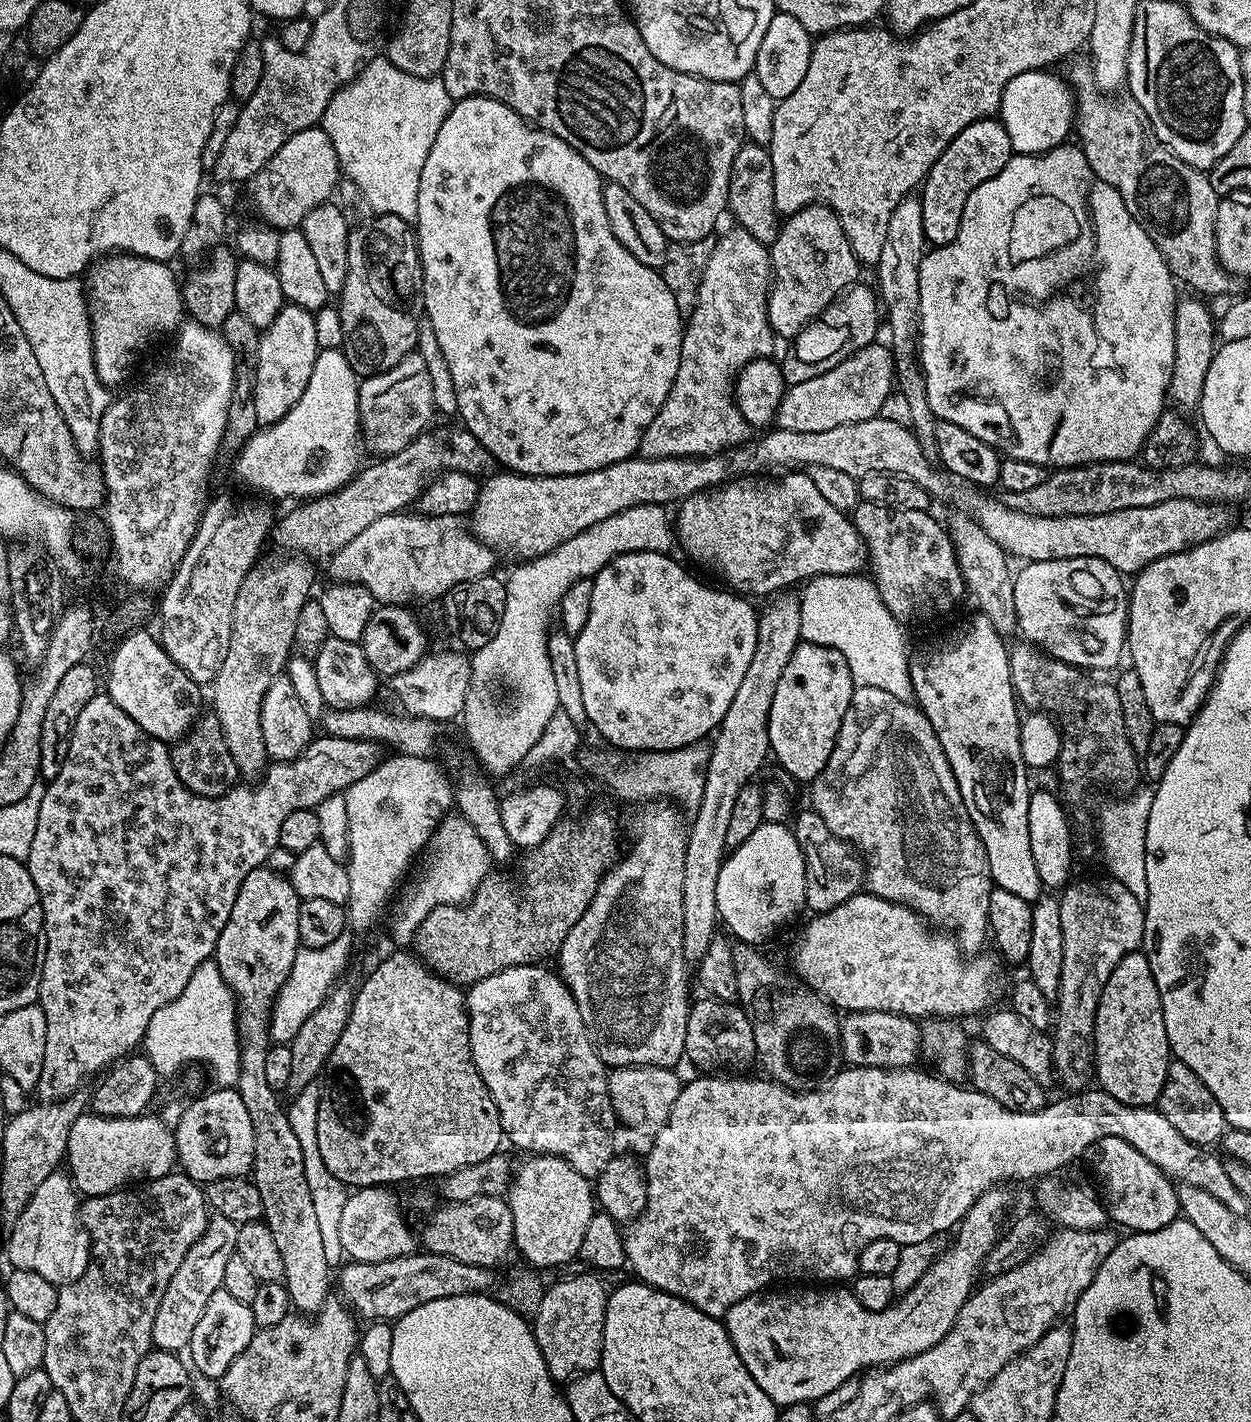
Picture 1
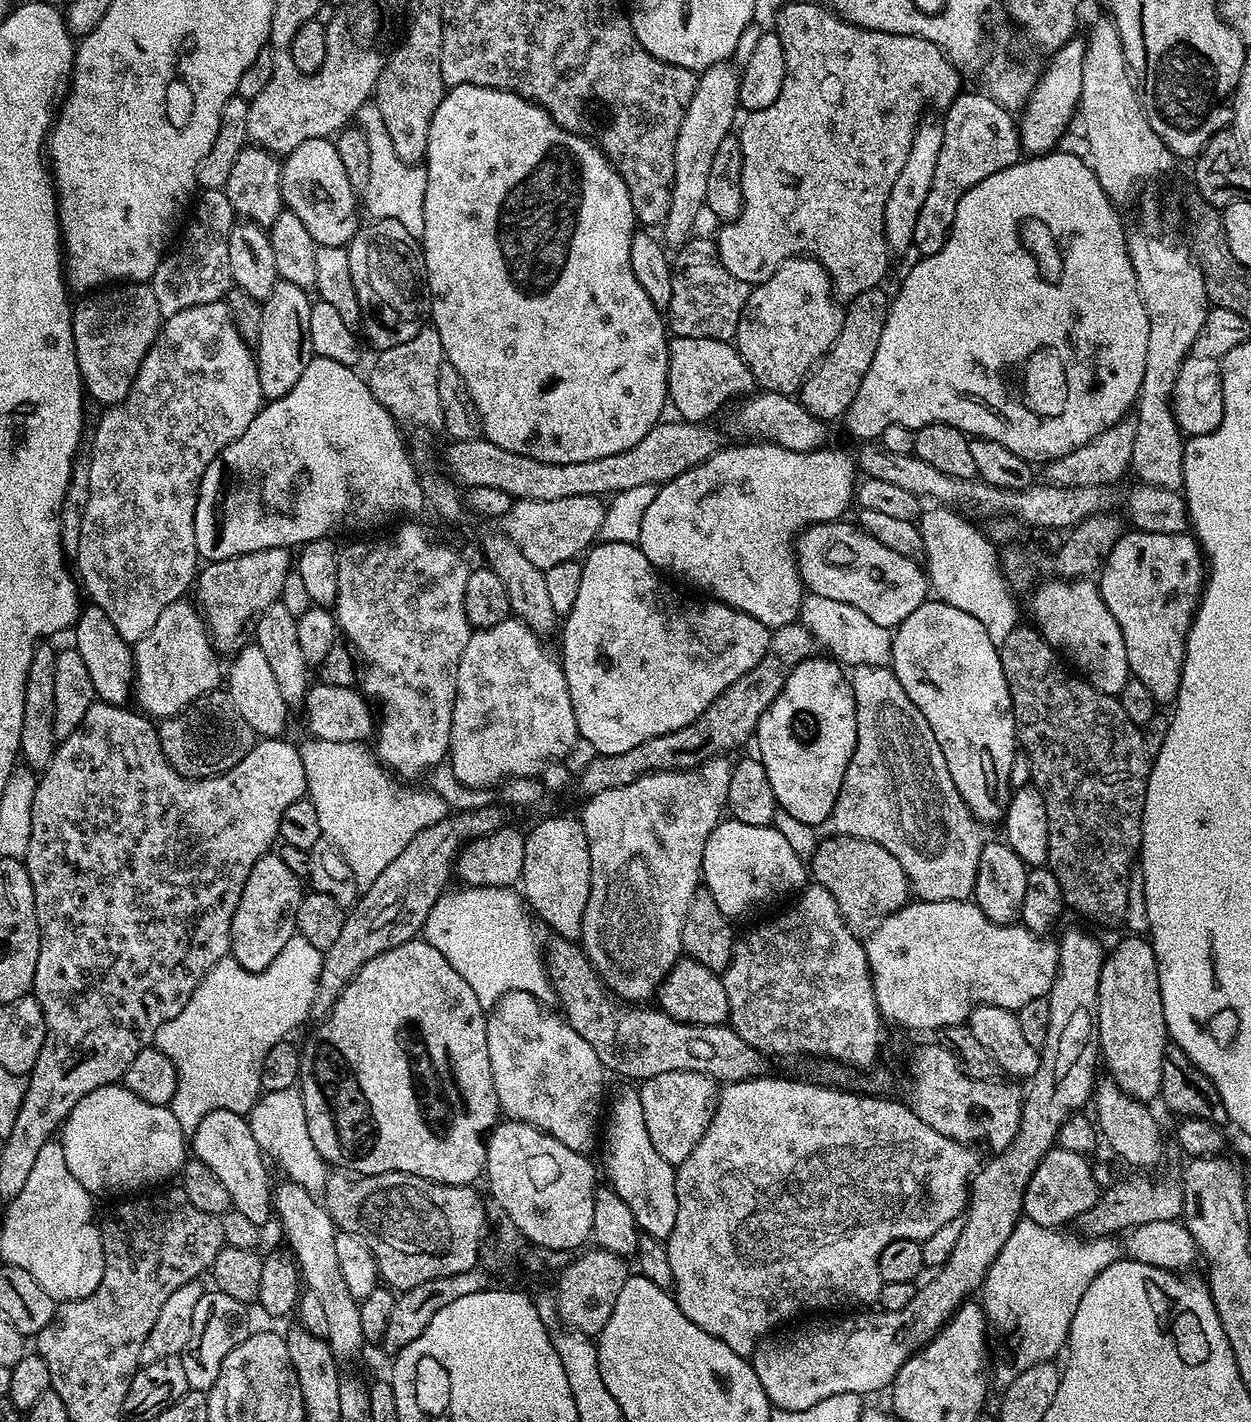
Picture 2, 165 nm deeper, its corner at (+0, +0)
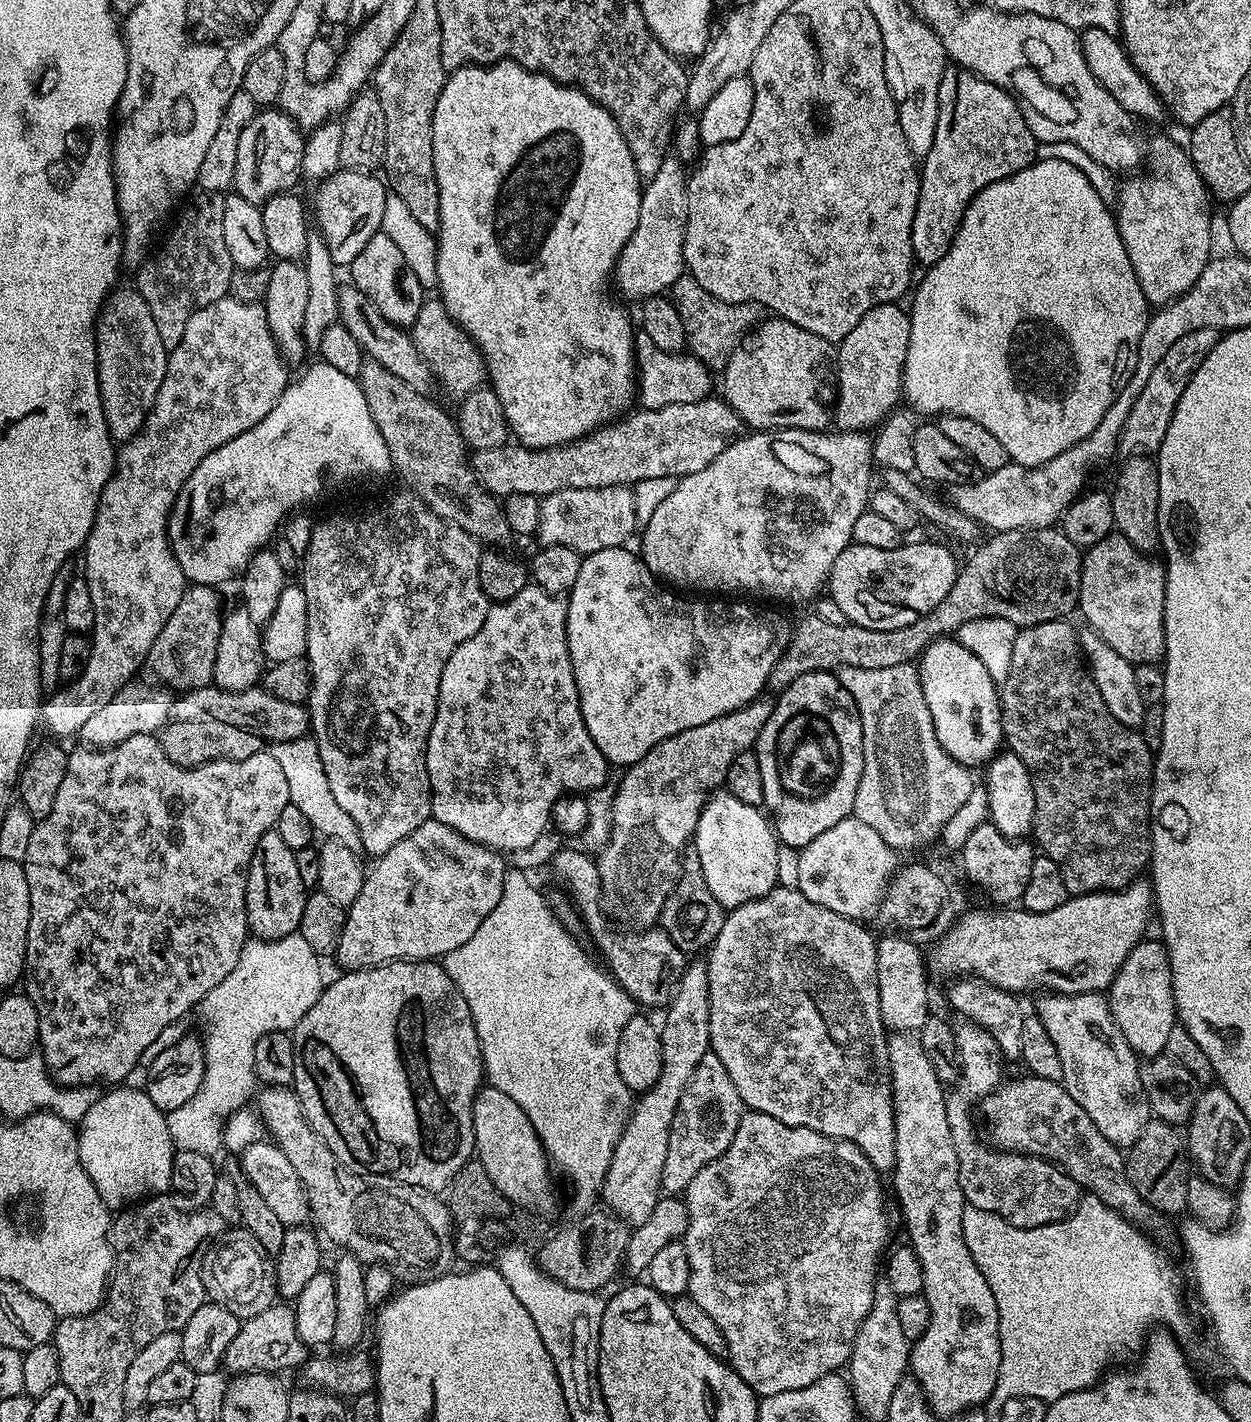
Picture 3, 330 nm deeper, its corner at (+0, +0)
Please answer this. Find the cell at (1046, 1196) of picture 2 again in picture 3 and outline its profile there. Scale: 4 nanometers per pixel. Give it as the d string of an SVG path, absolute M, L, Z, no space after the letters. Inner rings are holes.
M960 1022L960 1025L955 1025L954 1039L958 1053L958 1075L946 1095L946 1118L950 1118L950 1138L958 1154L958 1182L962 1186L962 1194L967 1207L998 1214L1015 1228L1046 1226L1064 1220L1072 1214L1082 1199L1082 1189L1079 1184L1075 1184L1061 1168L1057 1168L1050 1160L1043 1160L1040 1156L1026 1156L1023 1152L1002 1152L987 1143L979 1144L976 1141L978 1124L977 1121L976 1124L972 1121L971 1108L975 1104L977 1107L985 1096L996 1091L1005 1079L1003 1068L1005 1065L1002 1063L1002 1057L994 1038L990 1038L990 1034L986 1034L986 1030L982 1030L976 1024Z

